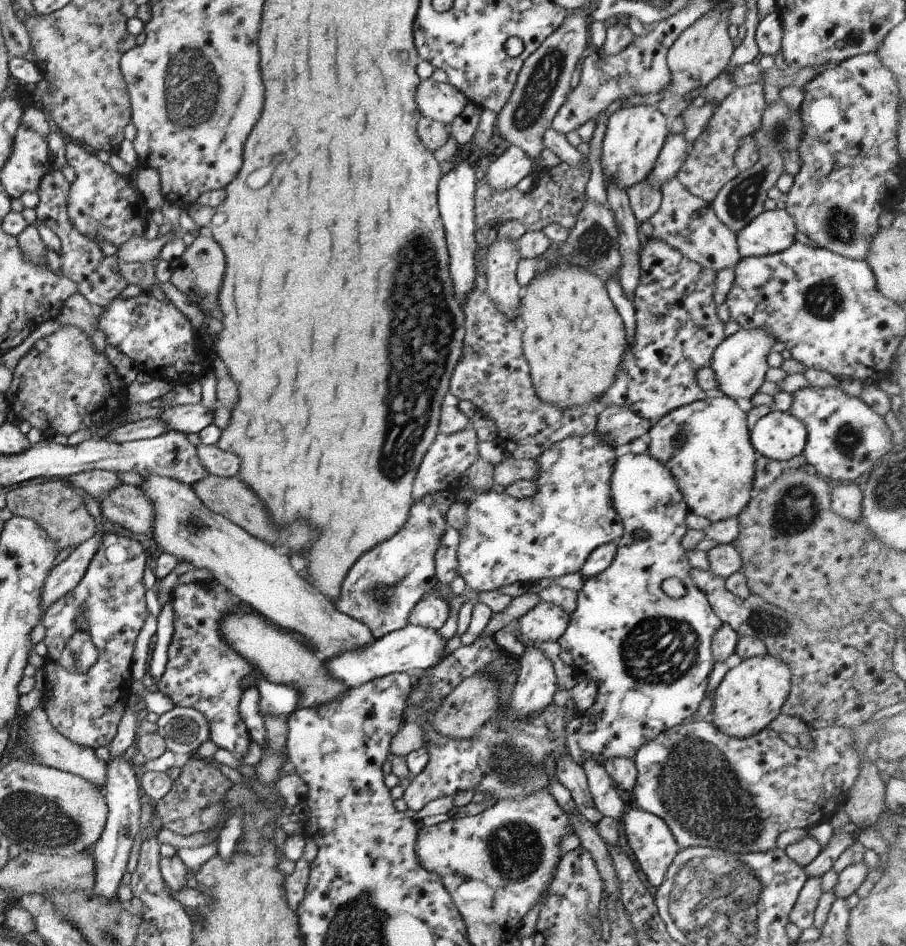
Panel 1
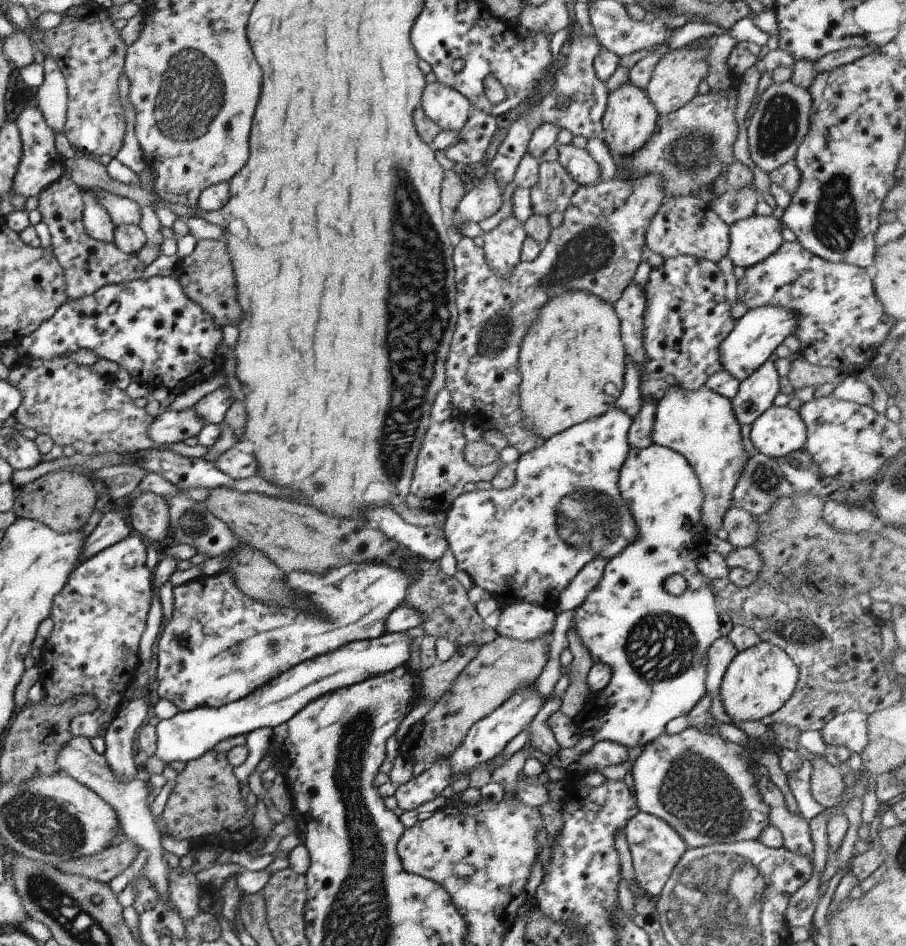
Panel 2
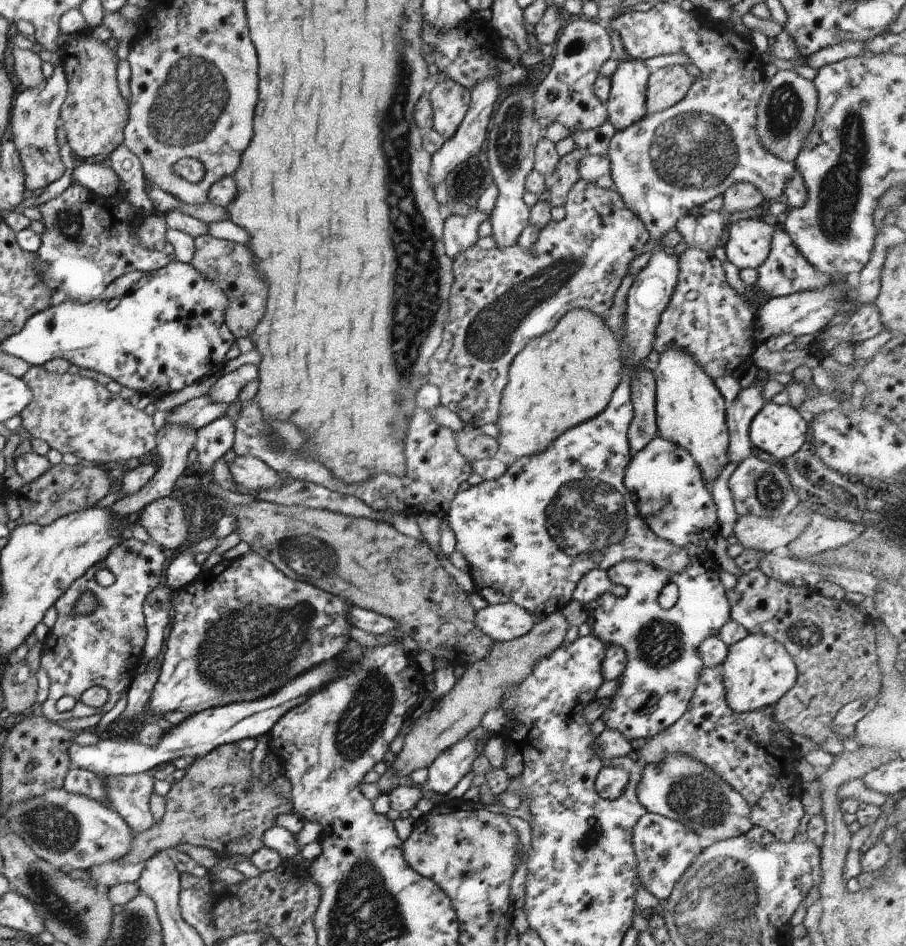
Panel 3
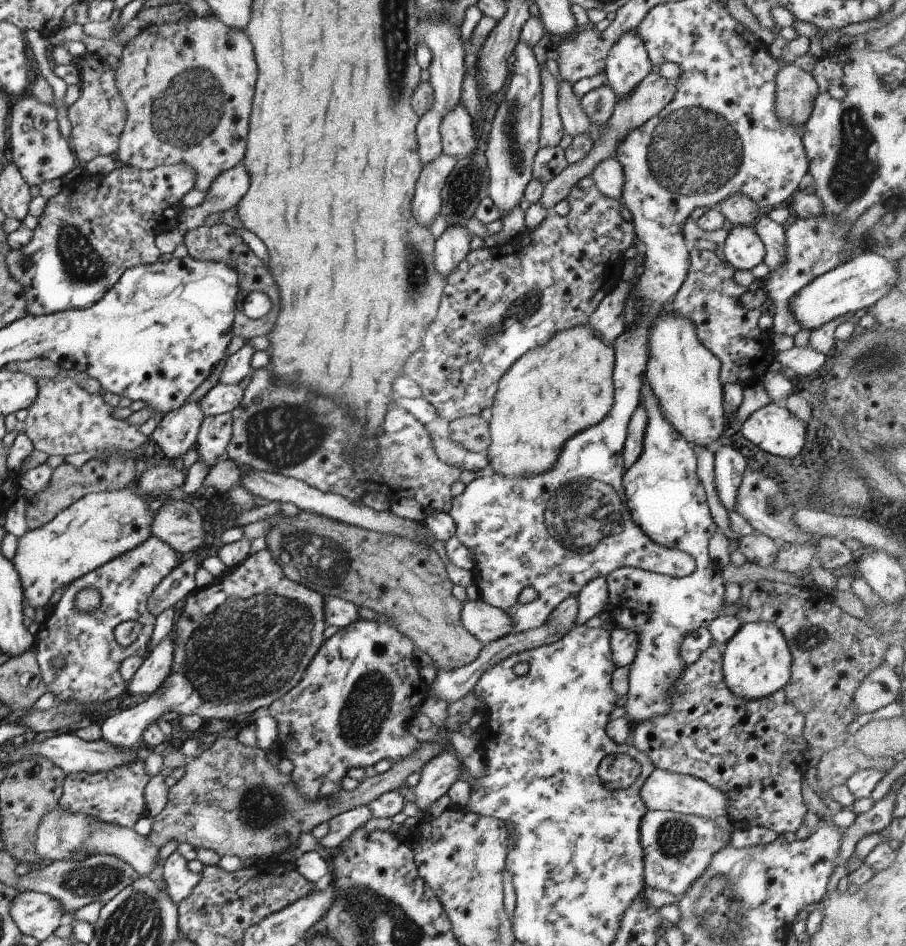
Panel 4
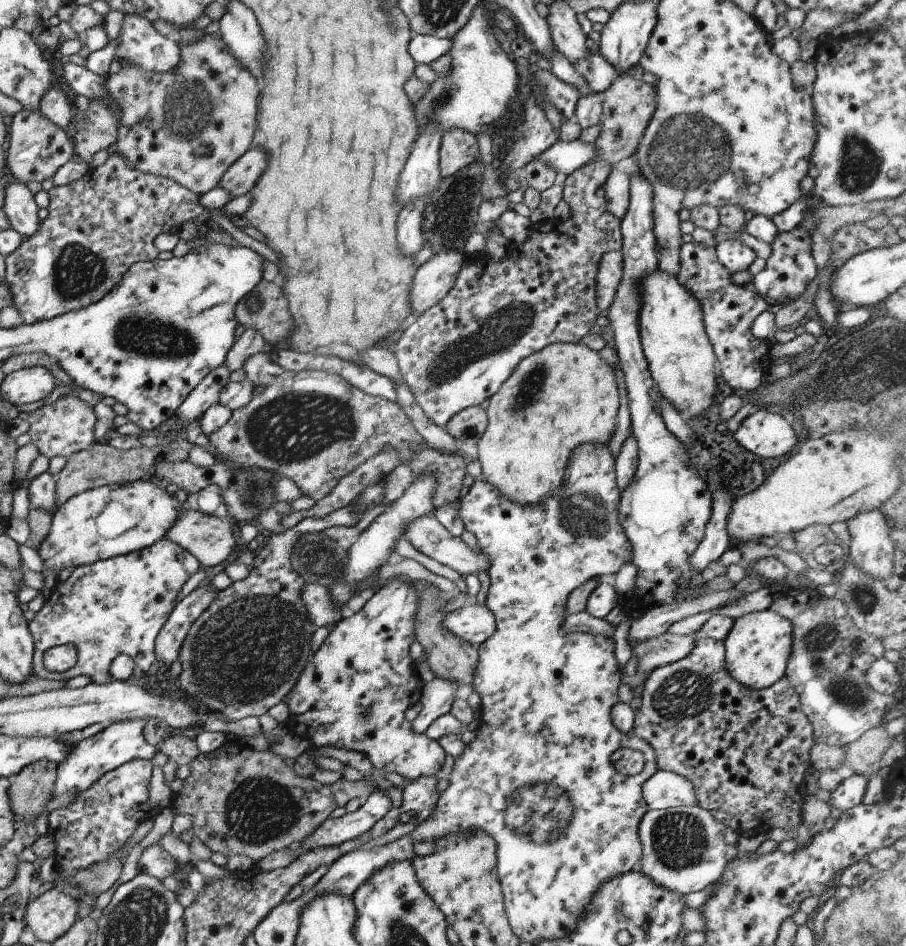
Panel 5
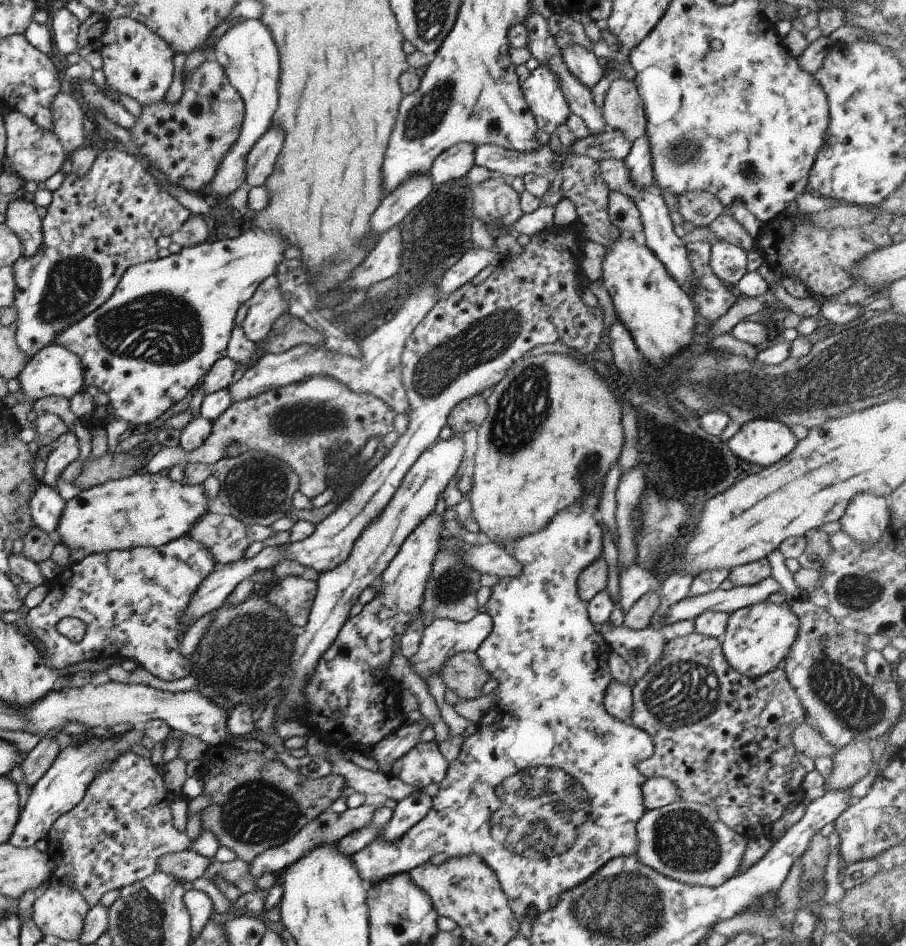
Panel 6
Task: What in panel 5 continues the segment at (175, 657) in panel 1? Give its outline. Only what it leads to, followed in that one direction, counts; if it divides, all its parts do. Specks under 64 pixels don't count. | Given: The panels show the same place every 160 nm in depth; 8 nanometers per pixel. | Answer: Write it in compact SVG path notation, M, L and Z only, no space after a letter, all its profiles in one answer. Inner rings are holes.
M352 500L320 519L305 517L291 529L281 533L268 533L263 547L254 554L252 565L246 566L248 575L240 581L230 583L225 589L218 590L206 609L190 624L177 657L181 665L178 680L179 688L185 694L183 698L190 700L193 706L197 702L199 712L219 712L229 722L248 716L258 717L284 700L312 655L309 642L315 631L300 597L305 582L290 565L292 544L299 535L313 531L319 533L333 525L353 526L359 518ZM131 719L111 723L95 735L83 739L73 746L70 753L56 766L56 779L52 788L52 797L46 810L36 816L30 832L38 836L48 832L47 816L53 809L61 809L69 805L81 791L91 786L102 774L117 768L120 764L133 759L150 759L155 750L154 746L146 743L142 735L145 719Z

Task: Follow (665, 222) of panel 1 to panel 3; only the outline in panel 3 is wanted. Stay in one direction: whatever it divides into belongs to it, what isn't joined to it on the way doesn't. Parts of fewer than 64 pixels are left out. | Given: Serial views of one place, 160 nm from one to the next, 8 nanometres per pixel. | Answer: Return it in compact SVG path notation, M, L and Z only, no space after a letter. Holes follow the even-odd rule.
M691 207L677 222L673 230L688 247L711 252L719 242L726 221L719 212Z

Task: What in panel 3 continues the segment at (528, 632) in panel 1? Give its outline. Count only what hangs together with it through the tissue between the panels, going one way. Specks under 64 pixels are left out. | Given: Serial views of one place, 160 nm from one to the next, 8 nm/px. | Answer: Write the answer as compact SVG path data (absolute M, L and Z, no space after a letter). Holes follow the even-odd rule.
M497 603L476 611L474 621L493 642L509 642L528 633L536 616L515 603Z

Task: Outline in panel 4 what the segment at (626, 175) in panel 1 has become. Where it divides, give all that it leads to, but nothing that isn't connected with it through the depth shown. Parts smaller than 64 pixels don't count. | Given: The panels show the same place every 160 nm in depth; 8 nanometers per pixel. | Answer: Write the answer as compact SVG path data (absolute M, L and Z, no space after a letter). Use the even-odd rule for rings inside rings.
M629 30L618 38L618 41L609 49L604 61L605 84L613 91L615 99L624 99L641 82L641 79L650 73L652 66L645 47L634 30Z

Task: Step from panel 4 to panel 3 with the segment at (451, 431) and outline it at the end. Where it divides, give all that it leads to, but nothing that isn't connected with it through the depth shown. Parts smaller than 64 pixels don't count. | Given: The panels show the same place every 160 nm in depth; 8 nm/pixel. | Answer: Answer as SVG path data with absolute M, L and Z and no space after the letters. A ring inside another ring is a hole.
M469 424L454 433L456 438L456 449L469 462L481 459L492 459L497 452L498 442L488 435L481 433L479 427Z

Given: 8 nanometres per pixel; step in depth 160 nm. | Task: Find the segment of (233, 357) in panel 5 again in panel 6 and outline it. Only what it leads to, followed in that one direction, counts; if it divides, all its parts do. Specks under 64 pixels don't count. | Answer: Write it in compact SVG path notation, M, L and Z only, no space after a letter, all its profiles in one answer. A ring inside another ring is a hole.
M274 274L263 279L245 304L247 314L240 326L243 334L254 343L261 343L273 321L280 314L288 312L288 304L279 292Z

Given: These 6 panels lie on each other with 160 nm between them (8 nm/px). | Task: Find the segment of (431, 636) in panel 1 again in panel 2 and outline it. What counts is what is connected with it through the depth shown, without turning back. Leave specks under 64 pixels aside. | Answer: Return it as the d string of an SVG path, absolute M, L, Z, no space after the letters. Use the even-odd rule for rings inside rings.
M384 632L372 639L351 641L330 653L317 655L315 658L296 664L272 681L256 688L245 698L219 708L195 707L188 711L177 711L168 719L159 719L155 726L154 754L165 764L171 761L186 763L201 756L205 751L211 751L217 742L225 738L238 734L246 735L261 727L279 726L287 722L308 702L324 694L363 682L365 679L386 673L398 666L406 666L410 640L412 639L404 632Z

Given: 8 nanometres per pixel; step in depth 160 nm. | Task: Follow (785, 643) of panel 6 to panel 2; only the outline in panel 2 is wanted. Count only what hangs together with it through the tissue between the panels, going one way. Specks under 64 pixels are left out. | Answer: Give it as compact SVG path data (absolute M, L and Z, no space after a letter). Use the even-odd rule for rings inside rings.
M765 641L738 652L727 665L719 685L721 706L732 722L760 721L779 710L791 696L798 679L797 667L780 649Z

